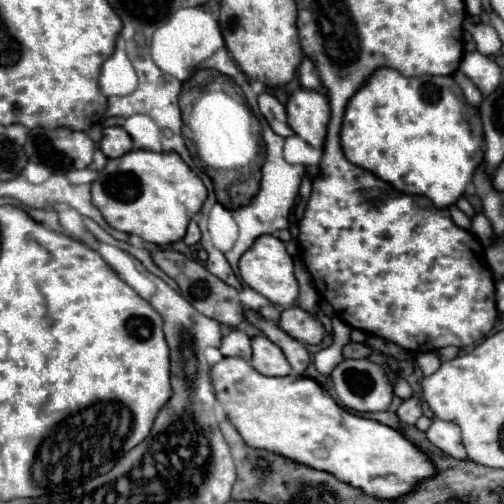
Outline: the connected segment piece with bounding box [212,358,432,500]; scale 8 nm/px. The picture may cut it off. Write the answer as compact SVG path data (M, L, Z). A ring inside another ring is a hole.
M222 358L212 366L212 384L228 420L252 448L270 450L310 468L332 472L338 480L364 488L370 496L384 496L384 500L404 496L404 492L416 488L416 480L432 476L428 456L416 452L400 432L346 412L312 378L268 378L258 374L246 360Z

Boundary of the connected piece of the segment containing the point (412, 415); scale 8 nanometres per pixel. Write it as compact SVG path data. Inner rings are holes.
M408 398L404 400L404 404L398 408L398 420L404 422L404 424L416 424L416 420L422 416L422 410L420 410L420 400L418 398Z

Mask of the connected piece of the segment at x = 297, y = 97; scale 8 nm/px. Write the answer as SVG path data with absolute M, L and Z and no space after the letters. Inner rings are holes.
M298 88L286 104L290 128L312 148L322 148L330 120L330 104L322 92Z

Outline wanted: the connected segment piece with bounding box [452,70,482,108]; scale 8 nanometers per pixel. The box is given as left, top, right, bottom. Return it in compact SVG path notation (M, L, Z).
M458 70L458 72L454 72L452 74L452 78L454 78L454 82L462 88L462 92L464 92L464 98L466 98L466 102L470 104L470 106L474 106L474 108L480 108L480 102L482 102L482 94L480 94L480 90Z

